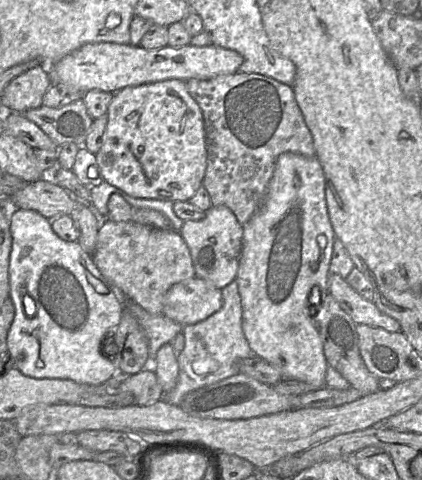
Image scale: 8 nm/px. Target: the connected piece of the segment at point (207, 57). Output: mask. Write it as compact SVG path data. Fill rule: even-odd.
M114 42L87 43L64 56L56 63L49 65L53 83L62 83L82 93L90 90L101 90L115 93L125 87L166 80L189 81L191 79L208 80L219 75L239 72L243 57L228 49L214 45L196 47L165 46L156 50L147 50L140 45L119 44Z

